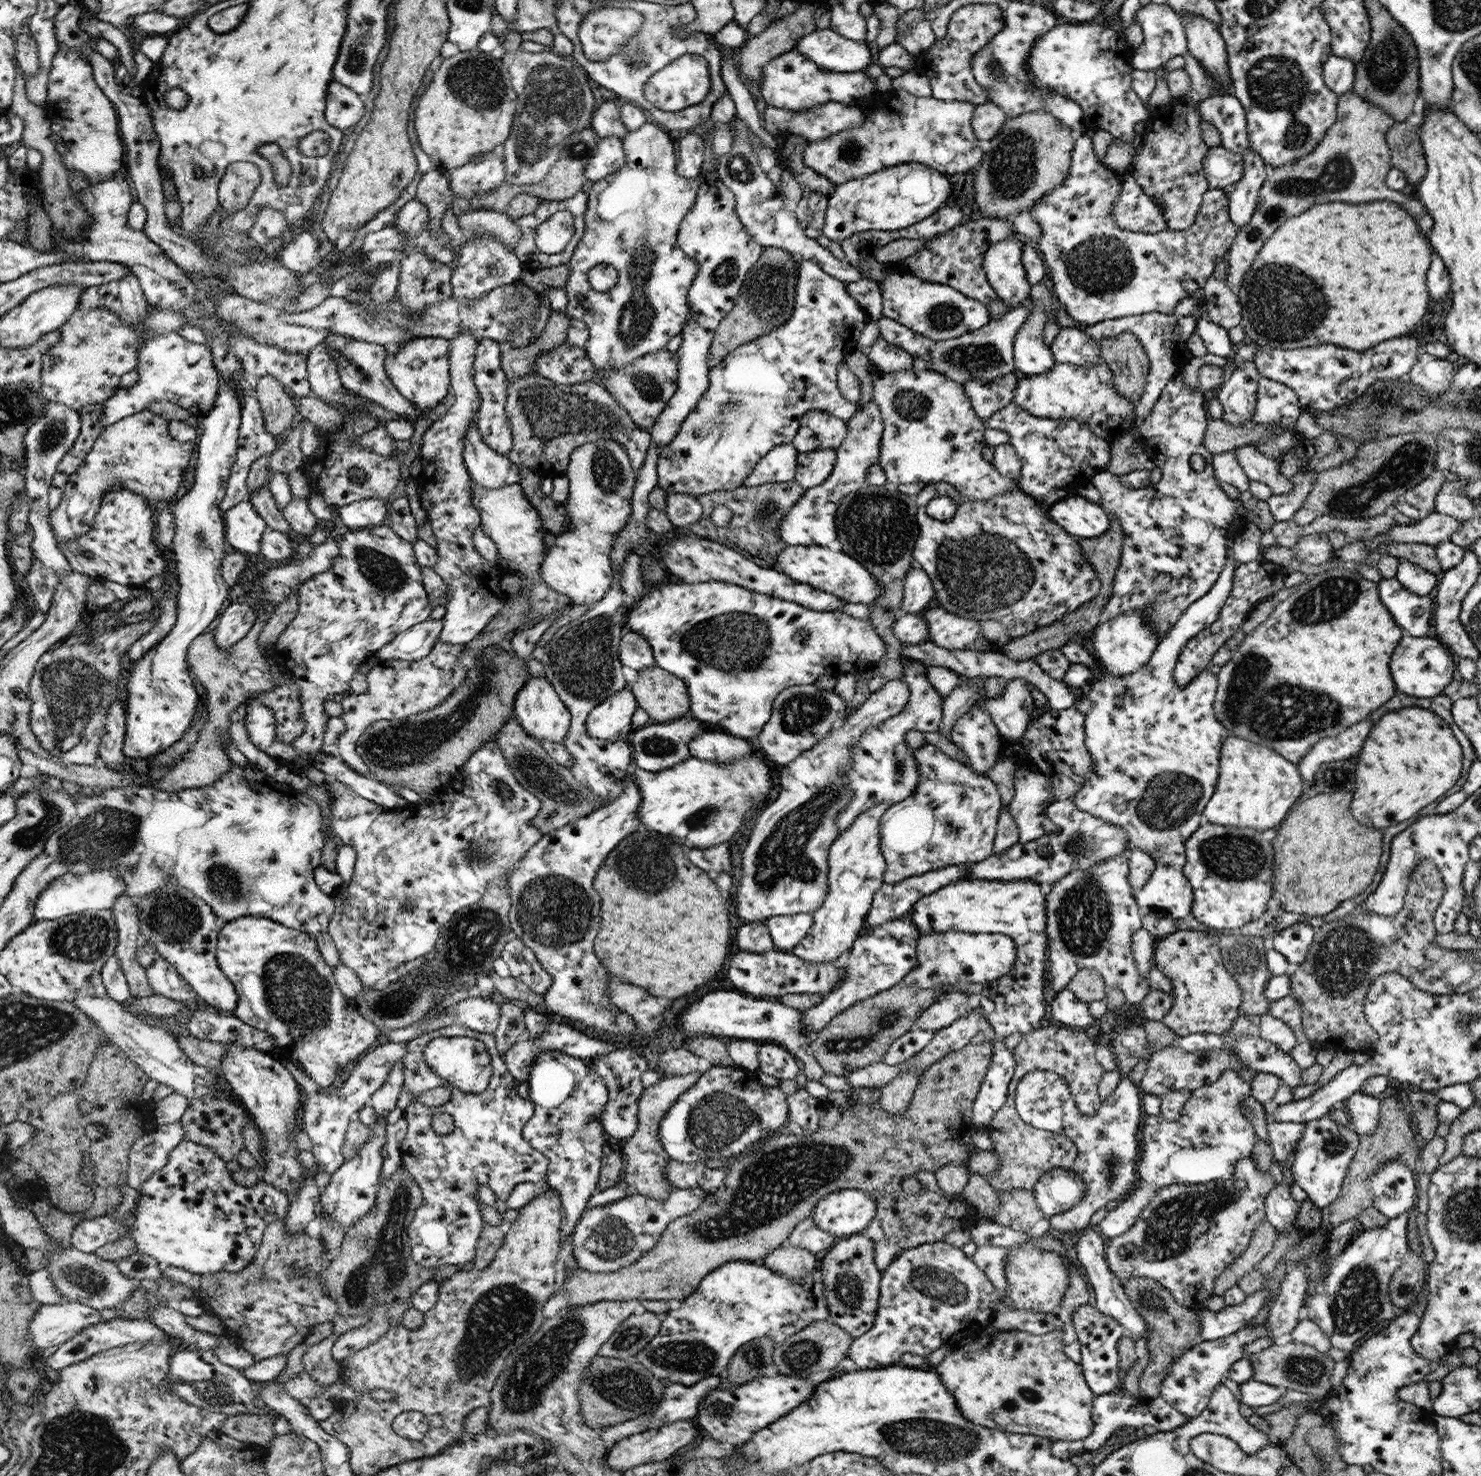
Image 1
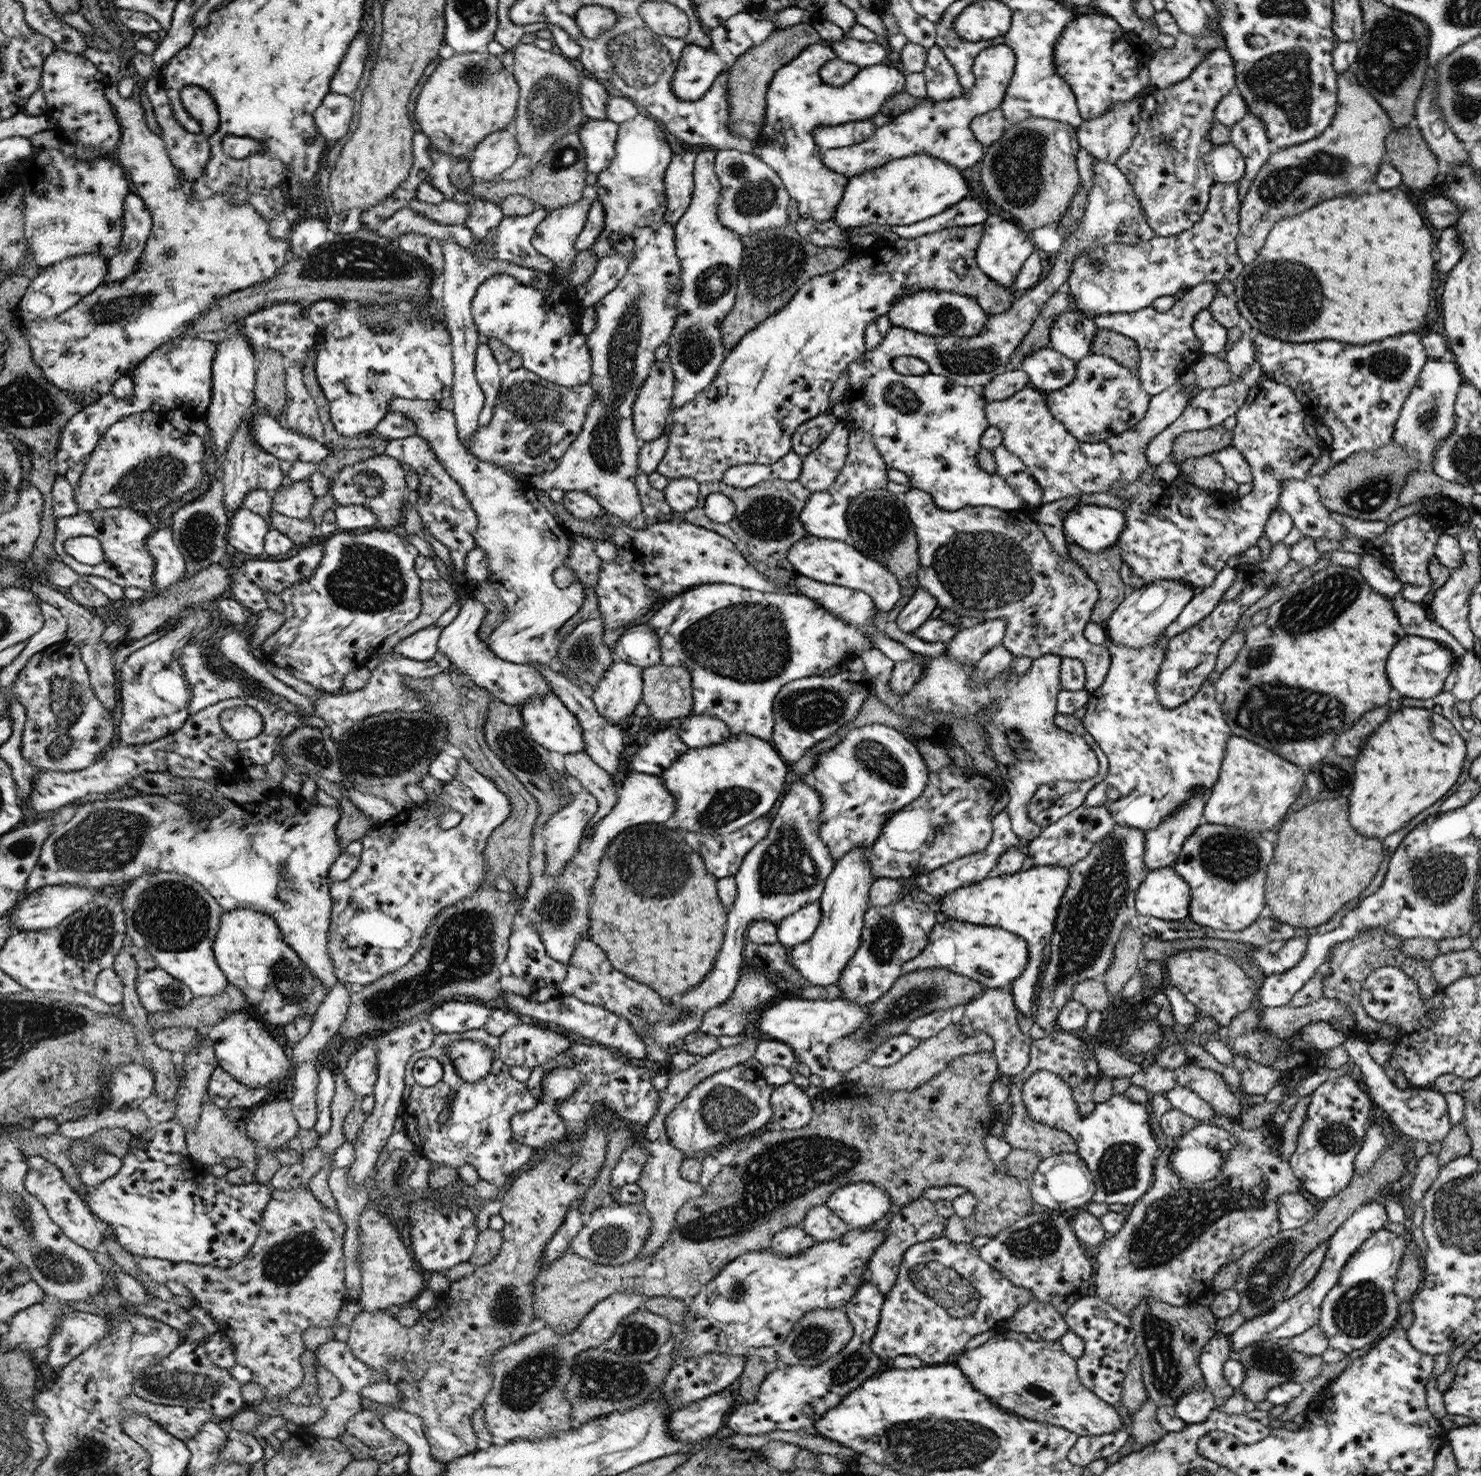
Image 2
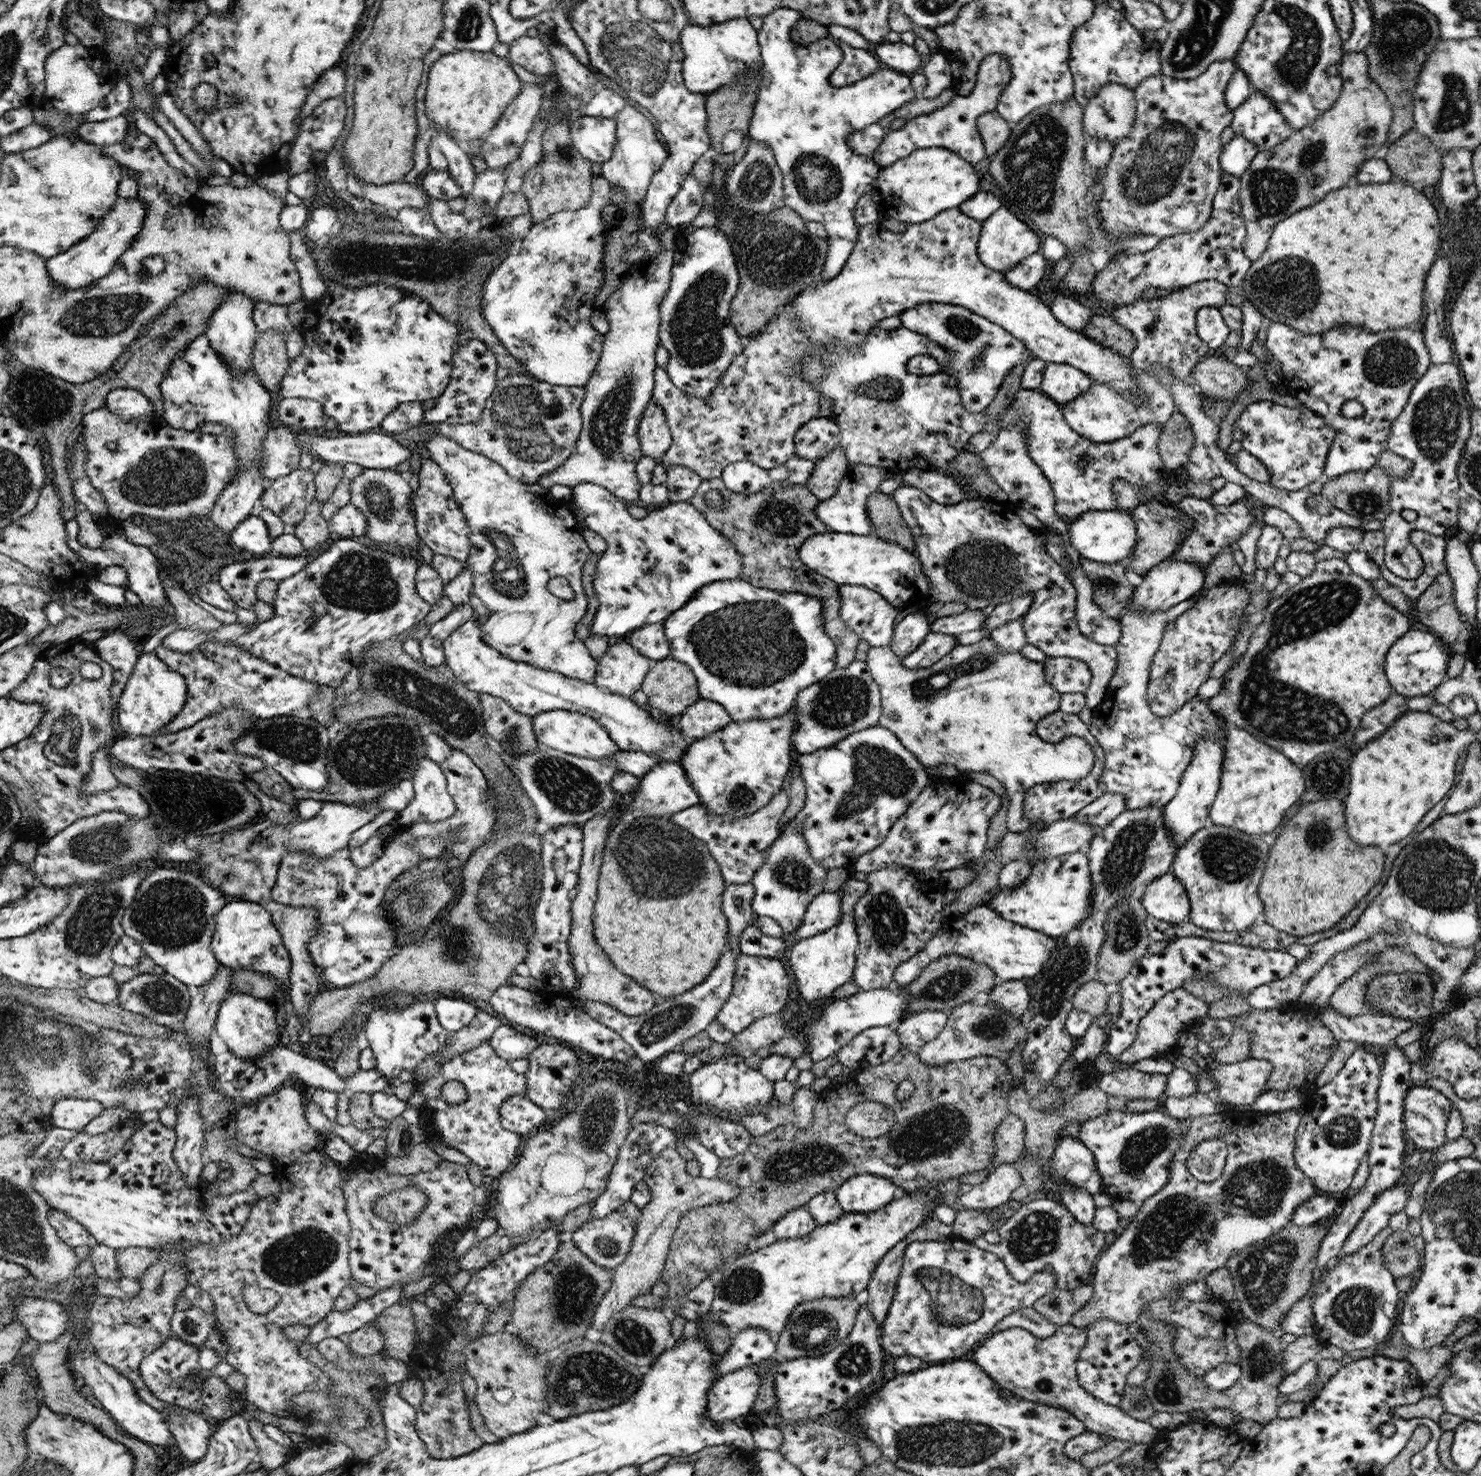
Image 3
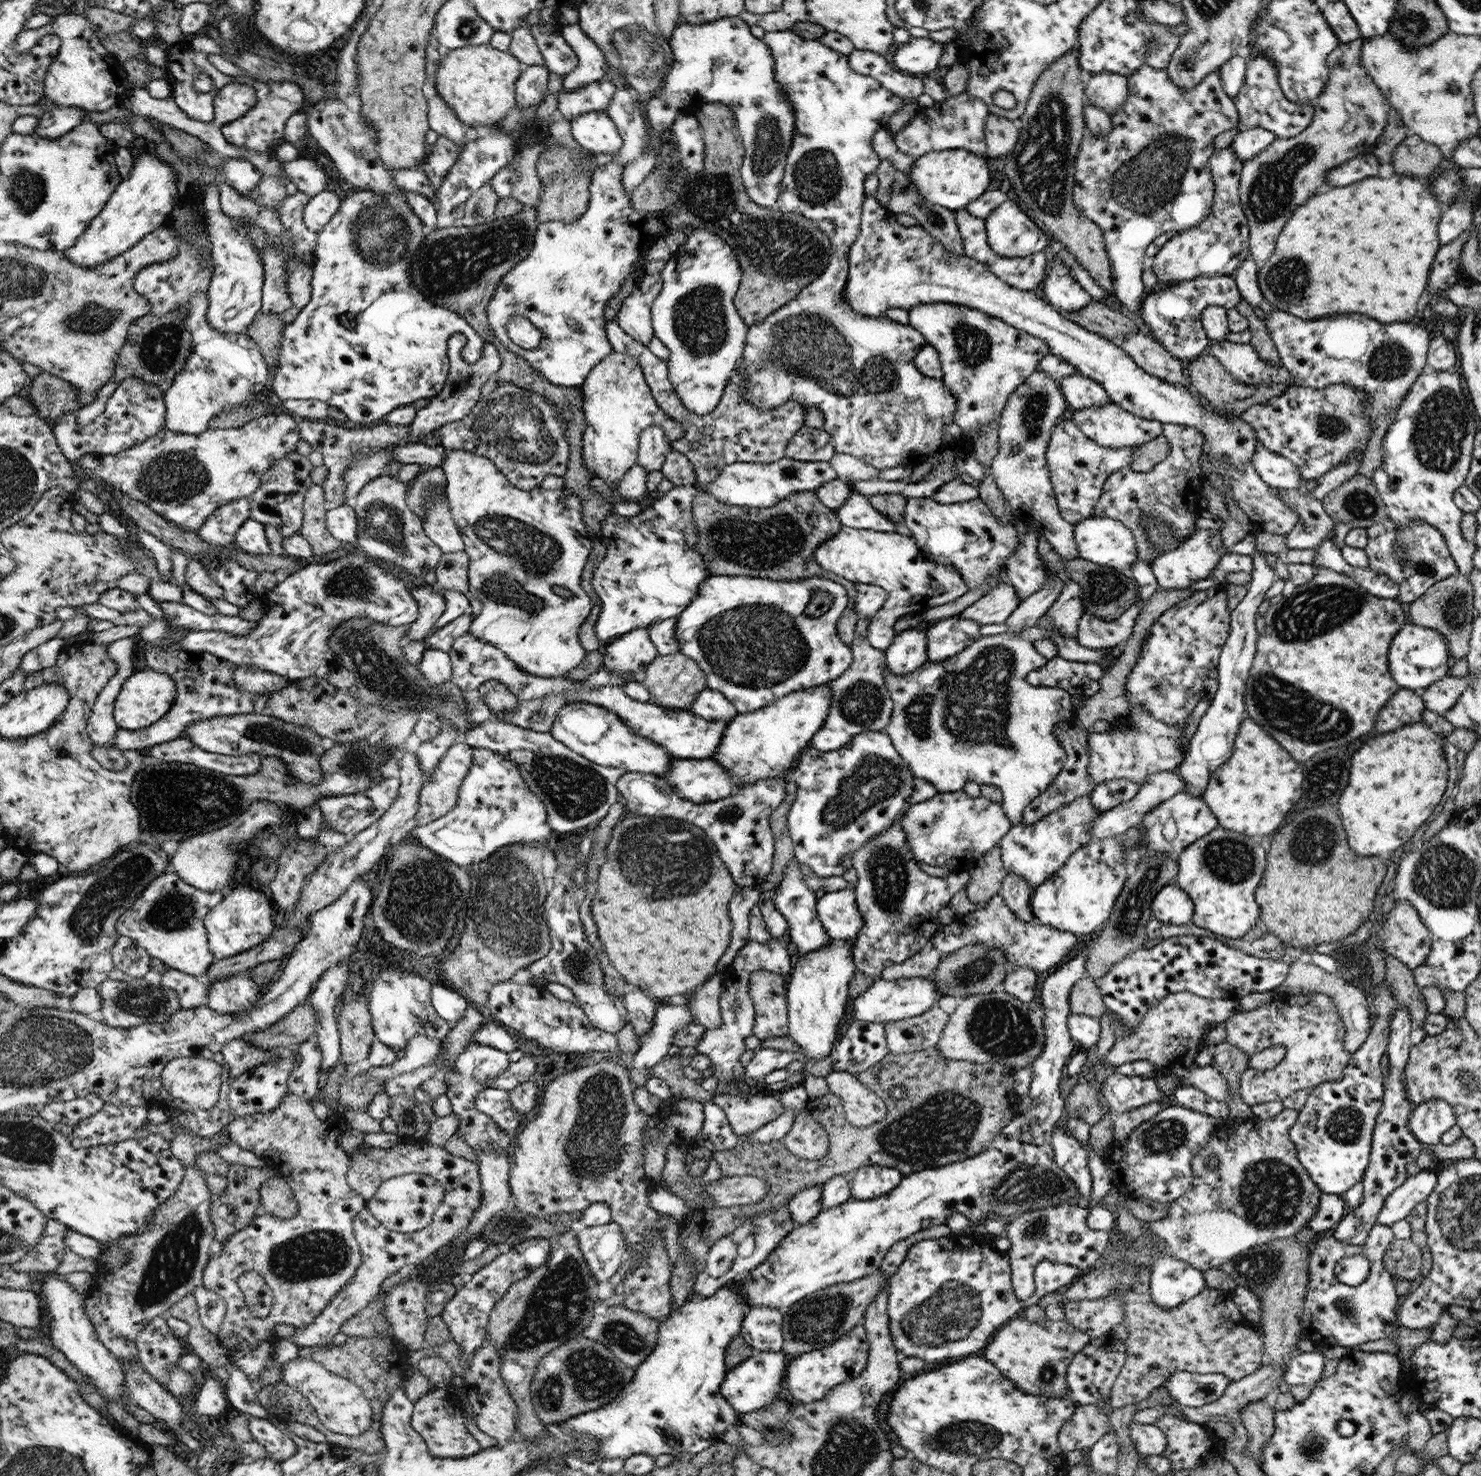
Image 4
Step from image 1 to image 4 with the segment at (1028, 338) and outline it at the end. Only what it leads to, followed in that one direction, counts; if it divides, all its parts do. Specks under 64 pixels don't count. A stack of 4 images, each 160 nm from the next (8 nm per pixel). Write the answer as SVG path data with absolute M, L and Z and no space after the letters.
M1080 373L1065 376L1060 383L1067 405L1074 409L1101 407L1111 401L1101 384Z

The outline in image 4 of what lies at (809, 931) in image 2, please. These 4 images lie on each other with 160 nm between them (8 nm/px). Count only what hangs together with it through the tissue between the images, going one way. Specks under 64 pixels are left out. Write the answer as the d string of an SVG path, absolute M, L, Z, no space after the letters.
M839 891L824 893L818 900L817 912L833 940L855 938L863 925L858 905Z

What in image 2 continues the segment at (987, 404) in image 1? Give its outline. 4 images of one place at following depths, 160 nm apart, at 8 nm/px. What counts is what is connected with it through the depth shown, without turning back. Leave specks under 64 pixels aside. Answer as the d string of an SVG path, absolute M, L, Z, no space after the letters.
M1020 368L994 376L988 384L979 389L982 389L981 394L988 403L993 400L1006 400L1029 385L1029 376Z

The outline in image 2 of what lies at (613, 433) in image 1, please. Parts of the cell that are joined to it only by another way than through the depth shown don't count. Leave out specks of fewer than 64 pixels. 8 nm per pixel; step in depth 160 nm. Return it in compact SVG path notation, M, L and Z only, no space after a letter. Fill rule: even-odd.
M520 367L511 370L501 380L501 392L498 403L494 407L493 417L486 426L479 426L469 438L469 452L478 459L502 466L510 472L530 475L552 472L561 462L566 451L572 446L573 440L584 430L585 418L589 406L593 403L593 385L586 383L577 387L566 387L543 379L530 369ZM640 471L637 475L637 488L641 495L643 504L642 514L649 524L655 522L669 521L674 515L672 507L665 501L663 491L652 488L649 481L649 474Z

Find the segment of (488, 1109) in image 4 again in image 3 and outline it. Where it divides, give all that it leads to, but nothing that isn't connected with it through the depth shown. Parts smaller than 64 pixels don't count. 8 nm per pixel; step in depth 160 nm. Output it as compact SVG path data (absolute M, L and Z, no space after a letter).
M525 1094L509 1098L501 1105L501 1124L507 1131L518 1133L524 1139L538 1131L546 1120L544 1111Z

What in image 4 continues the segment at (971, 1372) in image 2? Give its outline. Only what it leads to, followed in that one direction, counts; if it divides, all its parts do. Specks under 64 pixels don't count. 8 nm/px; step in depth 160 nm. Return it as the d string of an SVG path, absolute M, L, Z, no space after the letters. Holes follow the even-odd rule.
M1060 1316L1045 1320L1045 1324L1040 1325L1016 1317L1004 1325L985 1346L984 1359L994 1364L1002 1372L1002 1376L1011 1380L1022 1392L1034 1396L1067 1398L1070 1397L1067 1385L1068 1365L1092 1337ZM1130 1423L1129 1435L1134 1448L1142 1457L1164 1456L1167 1438L1156 1425Z

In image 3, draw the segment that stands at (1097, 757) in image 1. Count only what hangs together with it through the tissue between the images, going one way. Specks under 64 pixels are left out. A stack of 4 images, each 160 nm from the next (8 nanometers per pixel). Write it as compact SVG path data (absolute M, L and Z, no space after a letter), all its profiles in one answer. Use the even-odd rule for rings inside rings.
M1206 590L1201 596L1191 597L1164 611L1152 612L1130 607L1118 618L1122 637L1115 644L1117 667L1110 679L1107 697L1093 708L1088 728L1105 754L1099 789L1102 794L1123 794L1126 810L1165 807L1174 798L1182 774L1193 761L1197 740L1207 736L1207 732L1227 735L1223 720L1212 712L1202 696L1194 696L1185 708L1178 709L1170 716L1158 716L1151 711L1146 694L1154 655L1164 635L1164 627L1184 611L1190 610L1208 592ZM1173 874L1154 879L1142 893L1141 904L1150 916L1170 923L1189 920L1191 913L1185 886Z

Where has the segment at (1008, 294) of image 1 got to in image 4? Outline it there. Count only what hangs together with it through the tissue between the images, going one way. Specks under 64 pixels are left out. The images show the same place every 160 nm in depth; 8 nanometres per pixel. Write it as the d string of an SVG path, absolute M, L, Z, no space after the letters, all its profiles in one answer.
M1012 200L1002 202L984 223L989 247L998 256L1030 256L1048 246L1046 233Z

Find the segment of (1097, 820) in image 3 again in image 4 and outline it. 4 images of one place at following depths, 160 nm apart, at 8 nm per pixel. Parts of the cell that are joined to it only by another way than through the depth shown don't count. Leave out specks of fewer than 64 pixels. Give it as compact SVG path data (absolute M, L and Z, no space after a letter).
M1125 778L1107 780L1102 784L1096 784L1091 792L1091 803L1098 810L1110 810L1128 802L1139 791L1139 785Z

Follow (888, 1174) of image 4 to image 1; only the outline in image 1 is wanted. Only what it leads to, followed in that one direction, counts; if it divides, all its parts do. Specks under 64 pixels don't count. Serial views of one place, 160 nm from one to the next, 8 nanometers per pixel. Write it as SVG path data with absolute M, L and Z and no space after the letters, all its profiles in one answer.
M846 1189L822 1198L810 1217L820 1230L840 1238L865 1232L876 1214L876 1197L860 1189Z

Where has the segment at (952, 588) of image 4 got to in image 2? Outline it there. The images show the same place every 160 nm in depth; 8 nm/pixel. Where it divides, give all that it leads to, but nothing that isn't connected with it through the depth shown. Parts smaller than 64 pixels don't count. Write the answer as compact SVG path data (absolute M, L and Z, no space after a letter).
M808 534L806 538L794 544L789 552L789 560L794 566L795 574L823 584L834 584L866 593L868 597L872 597L874 606L884 613L901 601L901 582L893 570L874 558L866 557L866 554L849 540L830 540Z

